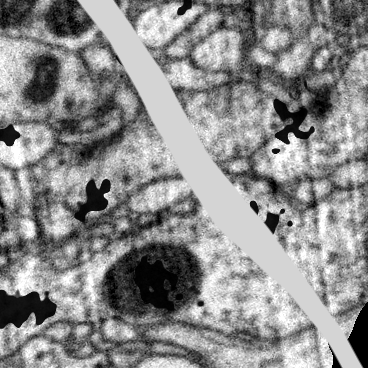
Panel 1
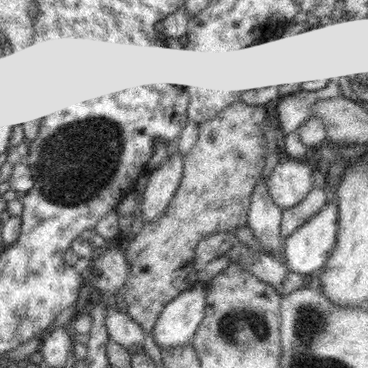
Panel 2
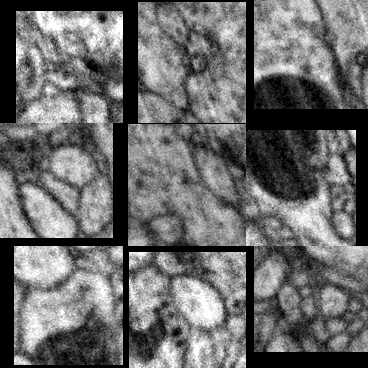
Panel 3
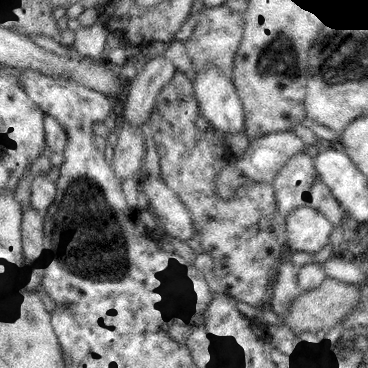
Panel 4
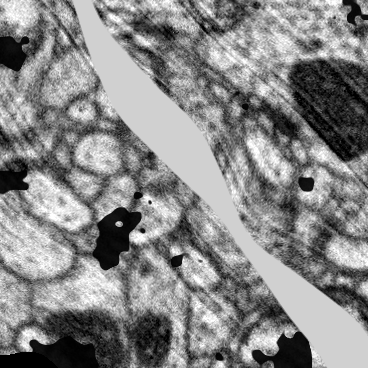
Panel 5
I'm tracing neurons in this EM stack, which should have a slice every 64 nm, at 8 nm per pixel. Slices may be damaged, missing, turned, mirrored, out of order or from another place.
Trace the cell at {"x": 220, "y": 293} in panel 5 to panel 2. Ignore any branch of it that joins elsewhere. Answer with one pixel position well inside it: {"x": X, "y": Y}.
{"x": 181, "y": 365}

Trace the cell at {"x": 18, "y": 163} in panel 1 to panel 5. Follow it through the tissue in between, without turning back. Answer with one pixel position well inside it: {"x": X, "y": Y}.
{"x": 197, "y": 270}

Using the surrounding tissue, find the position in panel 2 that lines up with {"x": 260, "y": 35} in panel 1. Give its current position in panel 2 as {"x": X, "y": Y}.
{"x": 316, "y": 144}

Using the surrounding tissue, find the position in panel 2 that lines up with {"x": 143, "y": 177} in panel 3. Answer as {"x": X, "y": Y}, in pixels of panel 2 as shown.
{"x": 231, "y": 191}

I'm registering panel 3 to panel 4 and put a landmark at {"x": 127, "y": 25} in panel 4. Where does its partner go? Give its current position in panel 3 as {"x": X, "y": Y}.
{"x": 297, "y": 324}

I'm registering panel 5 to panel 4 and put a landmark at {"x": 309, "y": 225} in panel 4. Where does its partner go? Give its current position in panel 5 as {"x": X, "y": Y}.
{"x": 93, "y": 158}

